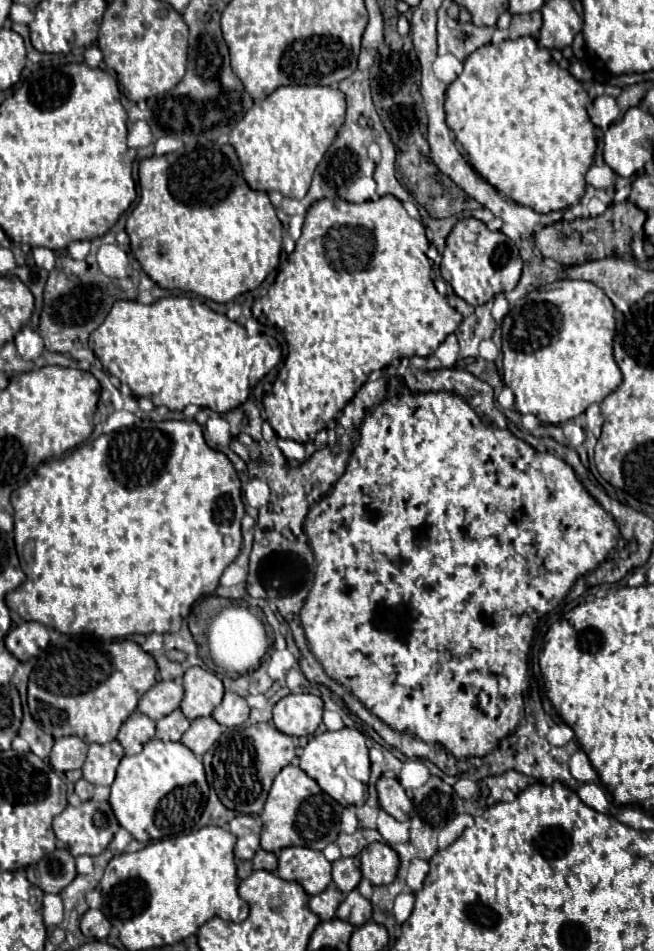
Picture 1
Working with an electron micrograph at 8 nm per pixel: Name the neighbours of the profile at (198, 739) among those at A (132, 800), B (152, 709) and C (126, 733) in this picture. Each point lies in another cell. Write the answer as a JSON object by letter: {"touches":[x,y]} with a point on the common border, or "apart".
{"A":{"touches":[189,749]},"B":"apart","C":"apart"}

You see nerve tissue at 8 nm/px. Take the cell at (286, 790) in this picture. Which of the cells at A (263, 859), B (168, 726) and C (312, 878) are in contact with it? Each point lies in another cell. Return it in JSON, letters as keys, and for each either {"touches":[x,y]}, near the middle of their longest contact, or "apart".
{"A":{"touches":[268,850]},"B":"apart","C":{"touches":[300,846]}}

